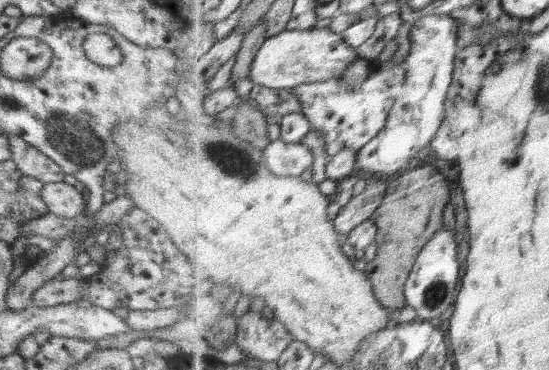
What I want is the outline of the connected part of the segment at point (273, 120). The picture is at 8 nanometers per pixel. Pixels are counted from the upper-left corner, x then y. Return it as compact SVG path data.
M255 85L250 96L259 103L258 110L267 116L270 126L281 124L291 113L303 112L303 101L293 88L276 89Z

